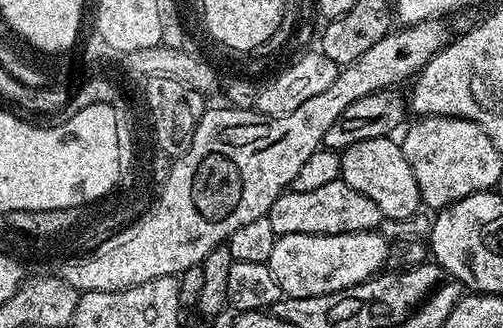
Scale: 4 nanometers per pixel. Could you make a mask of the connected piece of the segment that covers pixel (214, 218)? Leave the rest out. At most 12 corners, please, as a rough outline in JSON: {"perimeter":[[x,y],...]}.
{"perimeter":[[440,19],[390,30],[291,114],[206,107],[137,227],[81,292],[200,266],[268,216],[339,114],[416,77]]}

